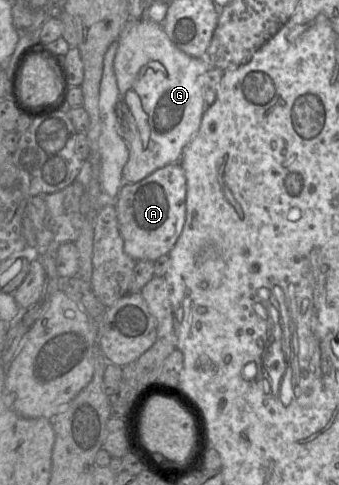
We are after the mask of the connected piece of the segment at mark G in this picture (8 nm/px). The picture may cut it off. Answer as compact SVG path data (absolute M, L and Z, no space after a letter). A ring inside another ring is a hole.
M143 18L139 20L130 20L128 24L124 27L123 31L121 32L118 38L118 49L116 51L113 62L113 69L117 78L117 85L119 89L119 100L124 101L128 107L129 127L133 132L133 139L129 147L129 158L122 170L124 183L139 182L159 168L162 168L171 163L180 163L183 150L192 140L192 138L197 134L201 125L203 115L207 108L207 104L205 103L204 98L202 96L200 76L202 76L210 68L211 65L209 64L206 58L192 57L178 49L169 39L162 24L156 23L147 18Z

